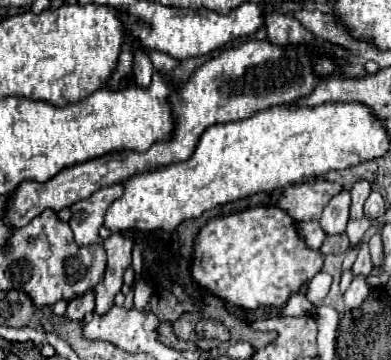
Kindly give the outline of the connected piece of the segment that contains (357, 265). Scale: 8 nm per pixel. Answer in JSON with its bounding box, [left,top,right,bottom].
[351,243,373,277]

